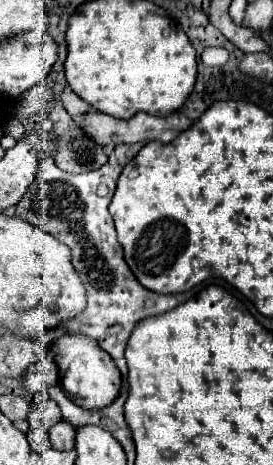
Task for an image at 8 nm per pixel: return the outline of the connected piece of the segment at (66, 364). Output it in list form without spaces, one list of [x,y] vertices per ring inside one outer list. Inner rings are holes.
[[[63,336],[53,344],[55,360],[59,360],[59,382],[63,392],[81,408],[103,410],[121,392],[121,372],[111,356],[107,356],[99,344],[91,344],[87,336]]]

